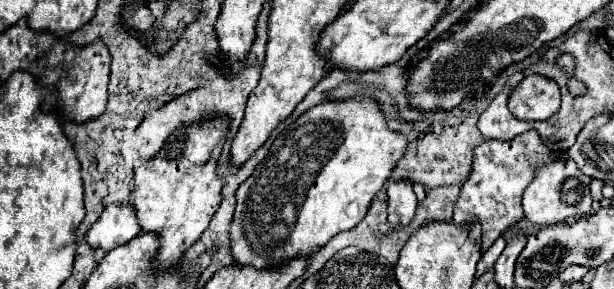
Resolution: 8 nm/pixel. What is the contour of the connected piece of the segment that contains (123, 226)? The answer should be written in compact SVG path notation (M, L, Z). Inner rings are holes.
M109 204L101 218L87 232L87 240L93 248L111 250L139 234L139 220L135 220L135 208L131 204Z

